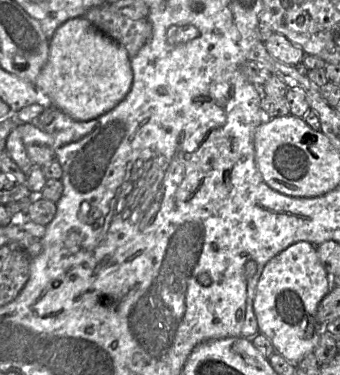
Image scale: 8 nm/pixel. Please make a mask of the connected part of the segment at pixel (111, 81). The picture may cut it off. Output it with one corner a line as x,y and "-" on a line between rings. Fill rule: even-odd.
75,17
68,19
56,29
52,39
50,40
49,55
47,62
43,66
33,85
40,93
40,99
45,100
52,107
61,110
62,112
66,113
71,118
77,121
89,121
98,118
101,115
114,109
127,96
127,94
131,89
132,82
133,82
133,72
131,68
131,59
128,56
126,50
117,42
115,42
113,39
111,39
109,36
105,35
103,32
97,29
84,17

